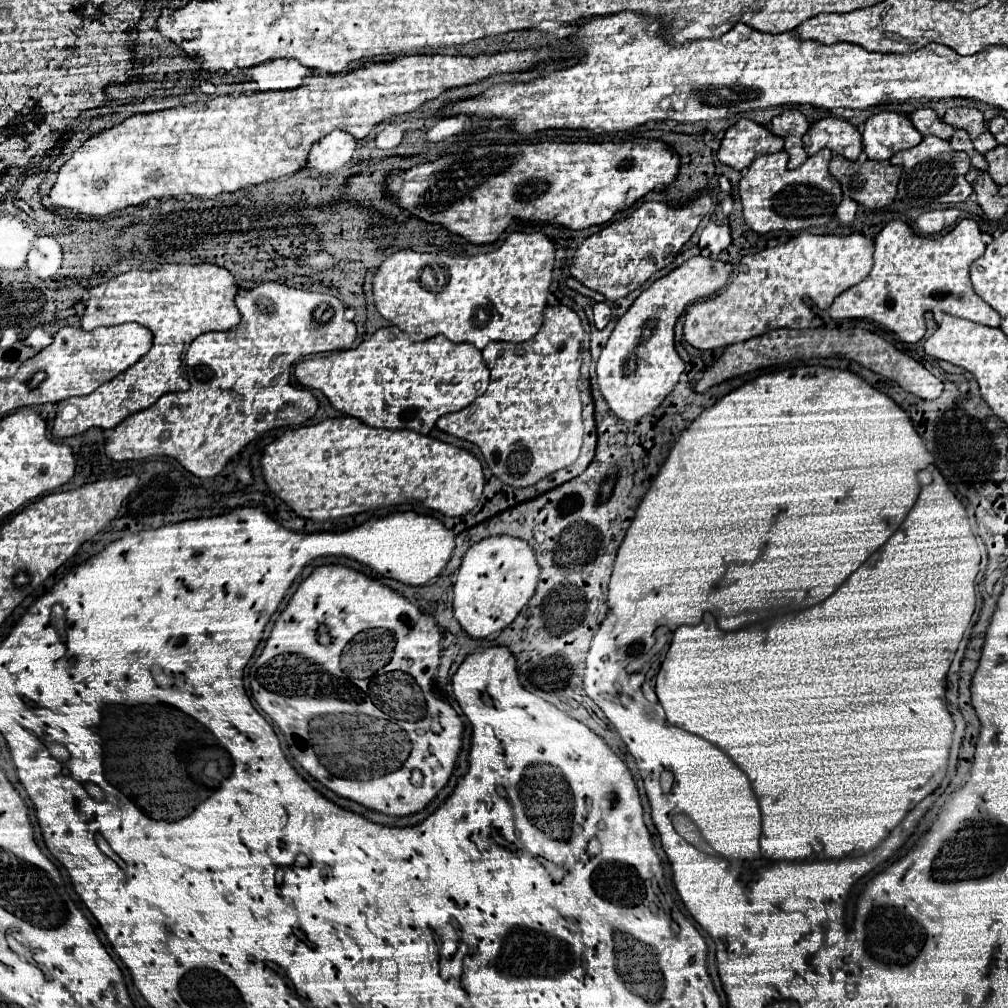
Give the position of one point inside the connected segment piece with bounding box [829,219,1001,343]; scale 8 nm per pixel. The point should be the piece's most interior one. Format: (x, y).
(913, 274)

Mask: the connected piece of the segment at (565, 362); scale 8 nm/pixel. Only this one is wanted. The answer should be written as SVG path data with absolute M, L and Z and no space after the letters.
M565 305L545 307L543 325L541 325L539 333L537 333L533 339L529 339L529 341L525 341L525 343L519 343L519 345L515 345L515 343L489 343L489 345L483 349L483 361L485 361L487 369L491 371L489 389L485 391L485 395L477 397L469 407L461 409L461 411L457 411L457 413L443 415L443 417L437 421L437 427L439 427L441 431L453 435L453 437L459 437L459 439L463 439L463 441L475 443L475 445L481 449L481 453L483 453L483 457L485 457L489 469L493 471L493 475L495 475L501 483L511 485L511 487L531 487L531 485L535 485L537 481L545 479L547 475L551 475L551 473L555 473L555 471L559 471L559 469L565 469L567 465L575 463L577 457L579 457L581 441L583 441L583 419L581 419L581 409L583 409L583 407L581 407L579 389L577 389L579 367L581 367L581 341L579 341L579 337L585 337L585 331L583 331L581 319L577 317L577 313L575 313L573 309L569 309L569 307L565 307Z

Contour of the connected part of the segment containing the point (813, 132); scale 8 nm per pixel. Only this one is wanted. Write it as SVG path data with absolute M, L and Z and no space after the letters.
M825 117L813 123L805 137L807 137L805 141L807 155L815 155L819 149L827 147L849 161L857 161L859 153L863 151L861 133L851 123L835 117Z

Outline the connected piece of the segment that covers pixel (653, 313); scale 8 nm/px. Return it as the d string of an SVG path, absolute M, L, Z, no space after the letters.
M701 255L691 257L681 267L673 269L669 275L657 279L649 289L645 289L617 321L597 361L597 383L601 395L619 419L641 419L657 409L673 391L685 369L685 363L673 345L675 323L689 303L711 297L727 283L727 279L729 275L723 261L713 261Z

